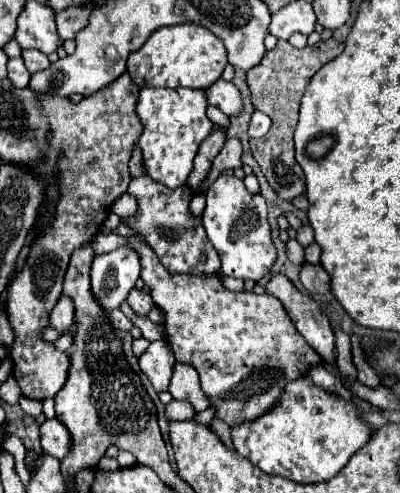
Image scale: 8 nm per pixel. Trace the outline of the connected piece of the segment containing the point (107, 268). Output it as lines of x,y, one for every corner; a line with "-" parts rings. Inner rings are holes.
117,248
93,258
91,292
103,310
115,310
139,278
141,264
131,248

